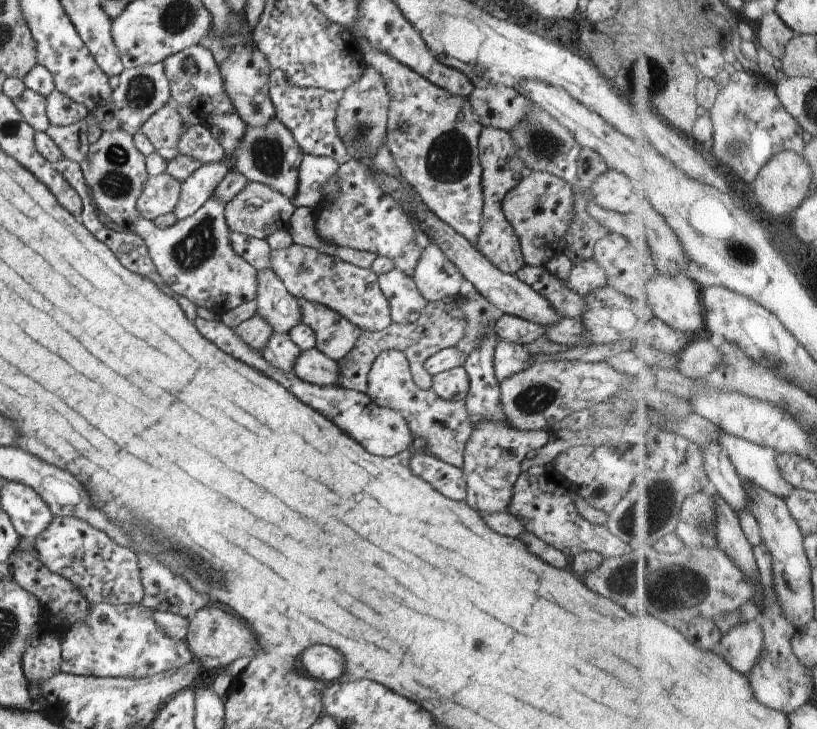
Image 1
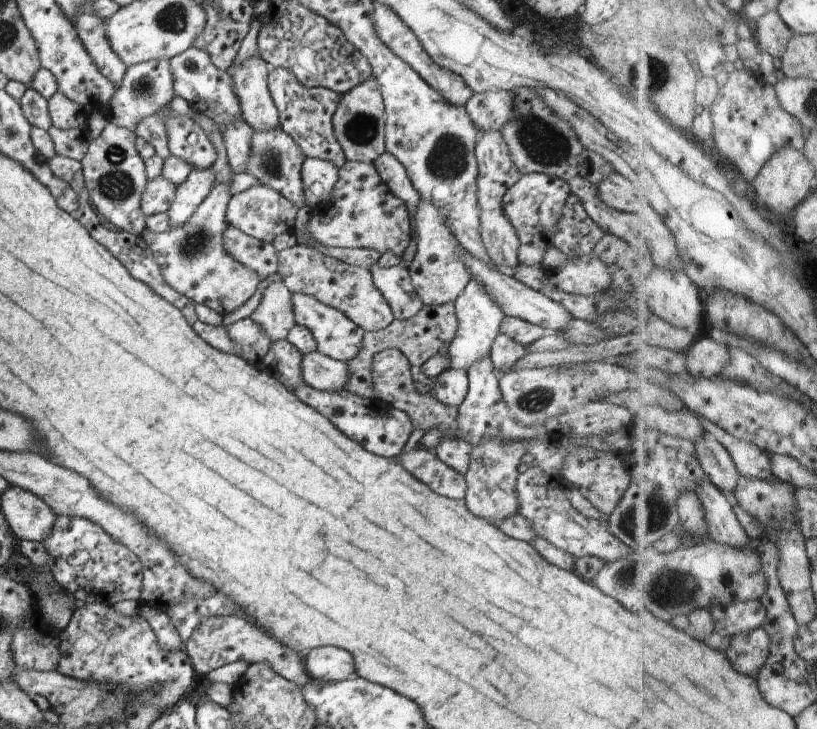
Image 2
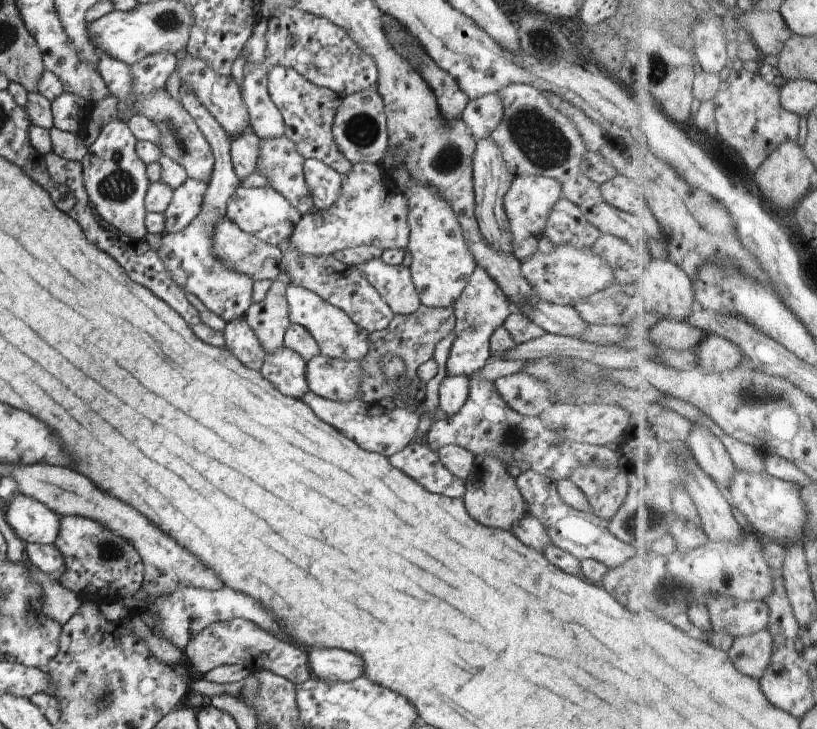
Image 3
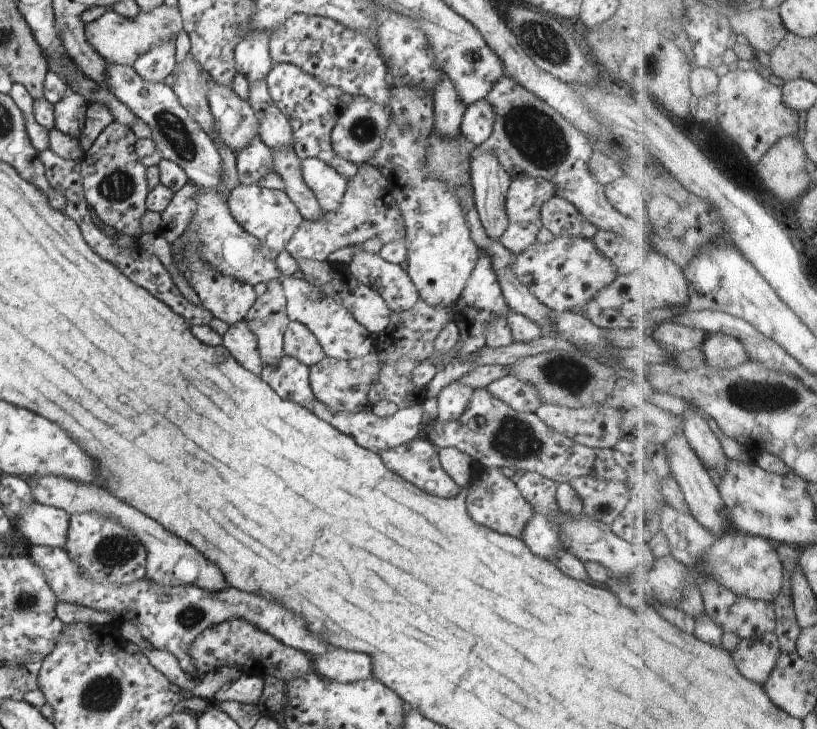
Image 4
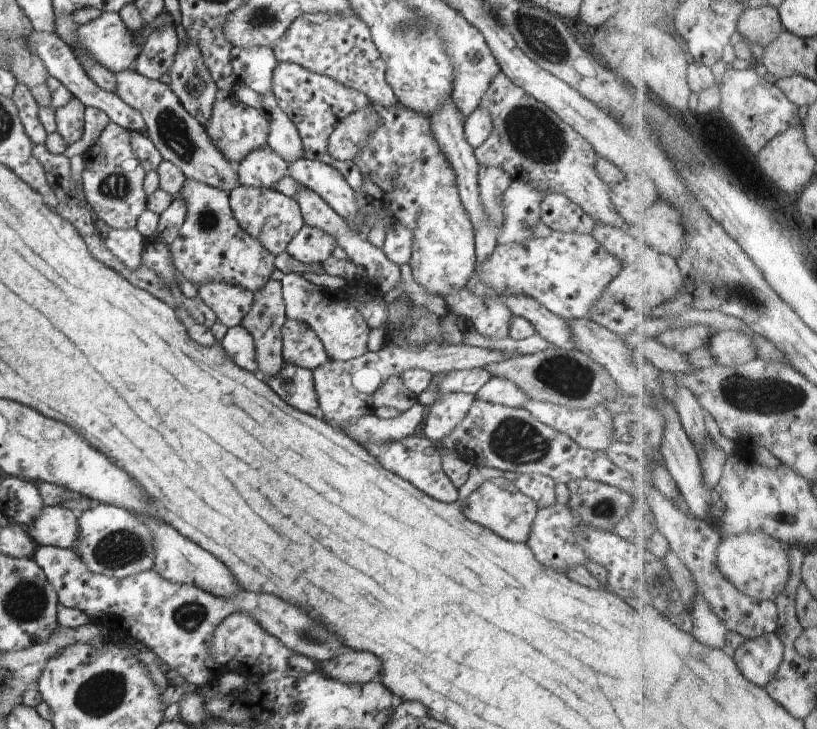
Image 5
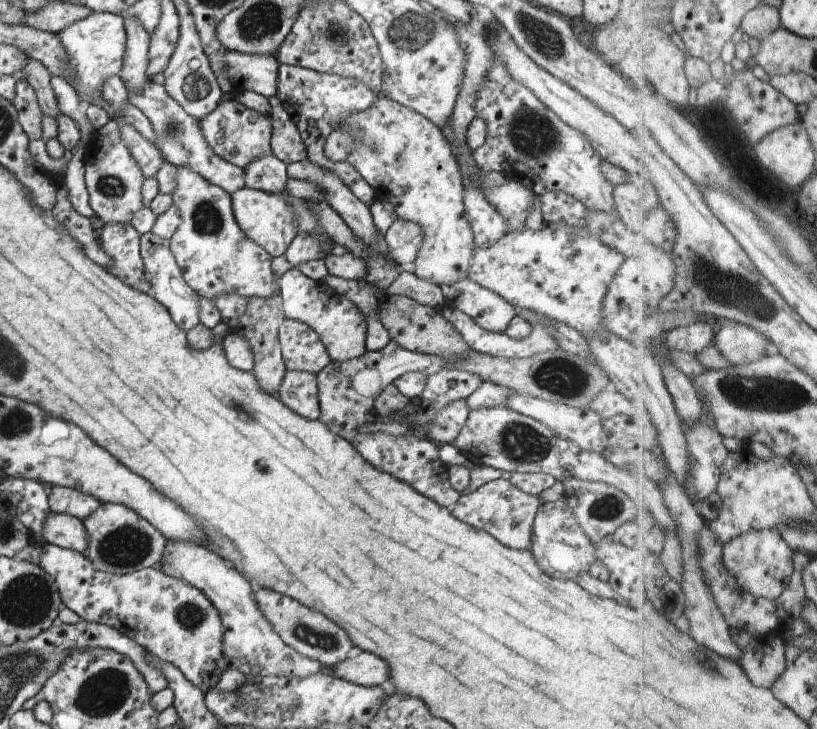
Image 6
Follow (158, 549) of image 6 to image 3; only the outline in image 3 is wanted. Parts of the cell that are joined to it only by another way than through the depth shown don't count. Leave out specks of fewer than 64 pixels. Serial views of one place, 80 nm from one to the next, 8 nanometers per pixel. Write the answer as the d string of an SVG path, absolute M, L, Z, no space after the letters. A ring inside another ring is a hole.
M78 515L62 517L58 536L52 545L63 556L65 564L65 573L61 574L59 582L78 596L89 590L98 593L99 589L114 582L124 584L124 590L128 590L124 596L136 595L142 586L144 567L136 549L92 519Z

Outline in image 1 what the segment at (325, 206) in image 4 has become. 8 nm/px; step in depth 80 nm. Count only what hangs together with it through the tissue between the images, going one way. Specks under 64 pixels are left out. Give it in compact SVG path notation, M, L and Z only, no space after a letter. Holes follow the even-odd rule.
M304 153L299 167L298 192L292 201L296 207L313 209L323 199L322 189L339 170L334 158Z

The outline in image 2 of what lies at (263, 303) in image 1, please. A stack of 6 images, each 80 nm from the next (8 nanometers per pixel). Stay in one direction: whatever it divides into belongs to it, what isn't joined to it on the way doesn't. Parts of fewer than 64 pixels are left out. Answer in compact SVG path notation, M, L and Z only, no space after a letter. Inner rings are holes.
M282 281L272 282L262 294L262 300L258 304L256 310L249 318L262 326L262 330L266 332L266 336L270 338L270 342L278 342L278 340L286 339L288 332L292 326L295 326L294 312L292 308L292 293L286 288Z

